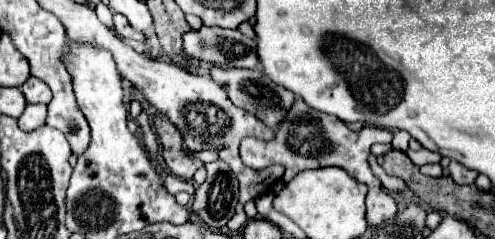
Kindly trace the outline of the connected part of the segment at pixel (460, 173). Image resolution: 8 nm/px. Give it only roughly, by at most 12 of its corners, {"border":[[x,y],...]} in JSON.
{"border":[[451,161],[449,175],[457,185],[469,185],[479,173]]}

